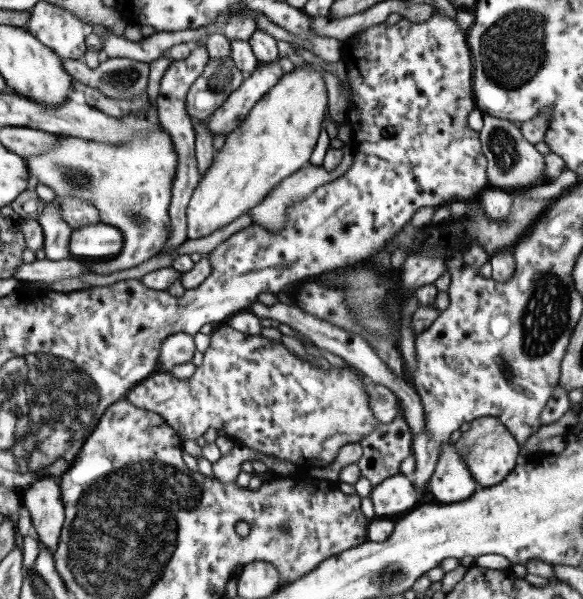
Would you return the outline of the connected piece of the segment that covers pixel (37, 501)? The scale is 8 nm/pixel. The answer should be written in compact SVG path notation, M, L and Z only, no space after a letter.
M39 477L24 489L21 507L26 507L38 544L51 552L57 547L64 521L61 489L55 477Z

